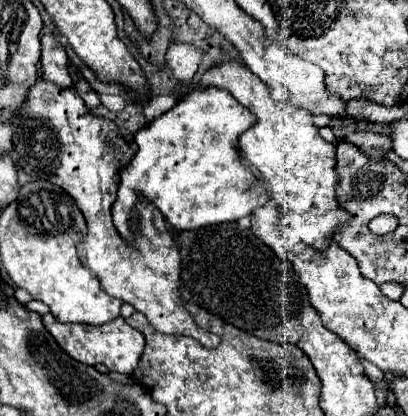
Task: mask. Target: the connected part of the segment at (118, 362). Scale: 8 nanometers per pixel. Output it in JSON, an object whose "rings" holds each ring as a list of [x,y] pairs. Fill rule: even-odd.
{"rings":[[[53,314],[43,316],[43,326],[55,338],[59,348],[67,352],[73,360],[85,364],[105,364],[113,372],[133,372],[145,348],[145,338],[139,330],[131,328],[121,316],[109,324],[89,326],[89,324],[61,324]]]}

